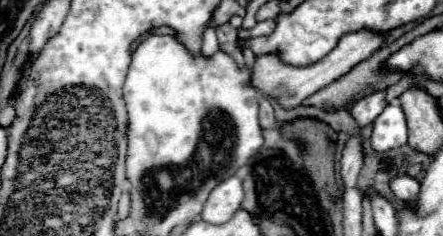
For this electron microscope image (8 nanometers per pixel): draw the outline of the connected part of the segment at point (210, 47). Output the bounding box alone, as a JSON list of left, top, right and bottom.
[201,27,219,55]

